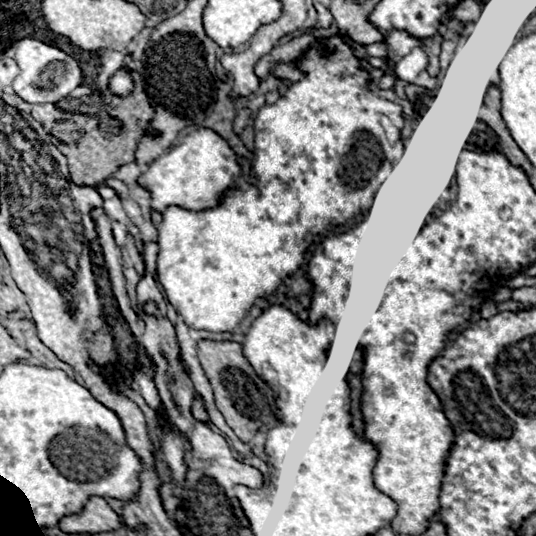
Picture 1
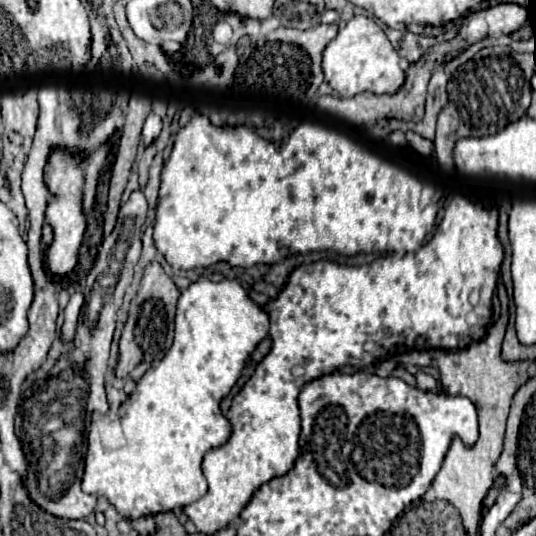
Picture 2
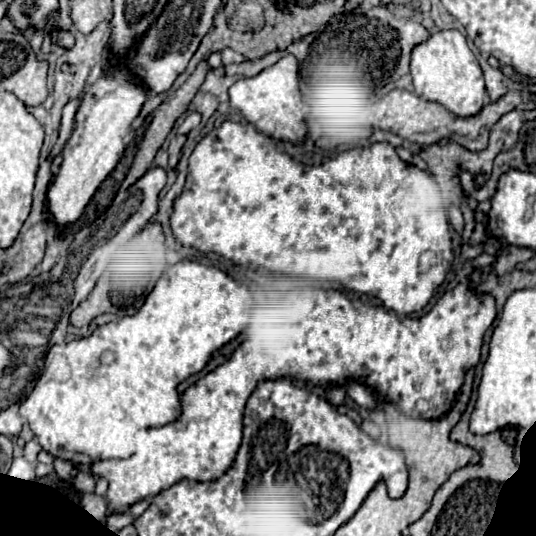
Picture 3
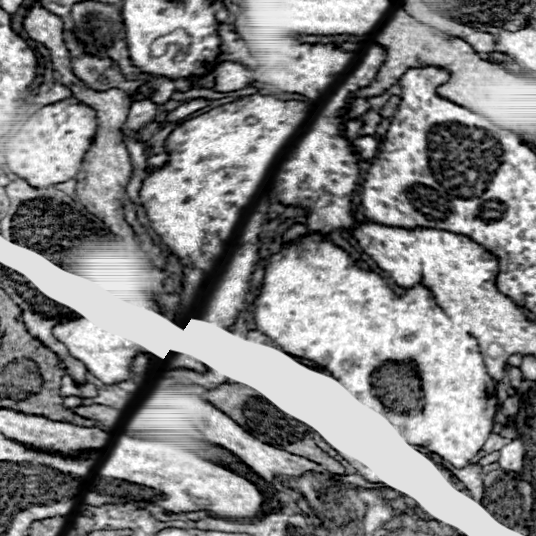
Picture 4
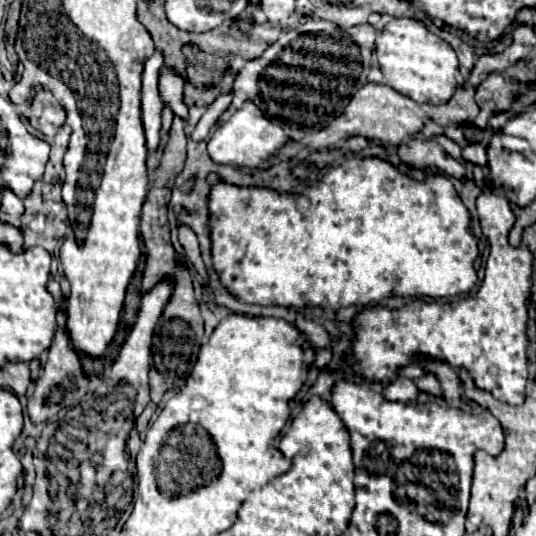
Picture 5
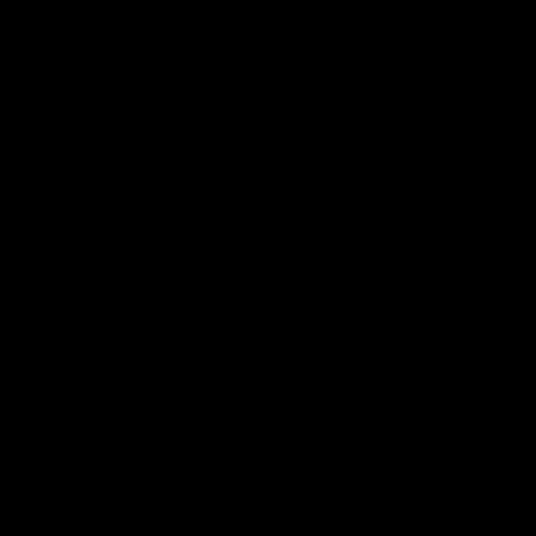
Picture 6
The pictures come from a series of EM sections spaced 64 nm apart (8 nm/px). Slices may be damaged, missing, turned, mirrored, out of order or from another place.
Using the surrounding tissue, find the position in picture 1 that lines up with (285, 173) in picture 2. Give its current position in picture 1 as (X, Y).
(266, 196)

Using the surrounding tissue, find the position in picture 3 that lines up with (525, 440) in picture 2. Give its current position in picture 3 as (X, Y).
(445, 518)

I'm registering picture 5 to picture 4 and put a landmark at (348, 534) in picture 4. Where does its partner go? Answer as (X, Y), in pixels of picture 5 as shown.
(79, 436)

